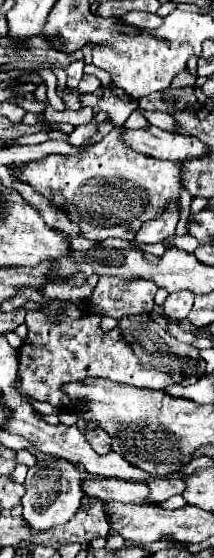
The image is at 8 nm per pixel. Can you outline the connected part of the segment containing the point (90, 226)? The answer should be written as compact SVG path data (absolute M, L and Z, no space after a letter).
M114 127L100 143L86 147L84 151L80 151L76 155L46 155L40 161L32 161L32 163L18 167L18 171L20 171L18 181L30 185L42 197L52 199L54 193L60 193L64 197L62 209L80 227L80 237L86 237L86 239L108 239L108 237L134 239L134 235L138 233L142 223L156 219L158 215L162 215L162 211L166 209L166 205L170 201L180 199L180 189L182 189L180 165L130 151L120 139L120 129L122 127Z

